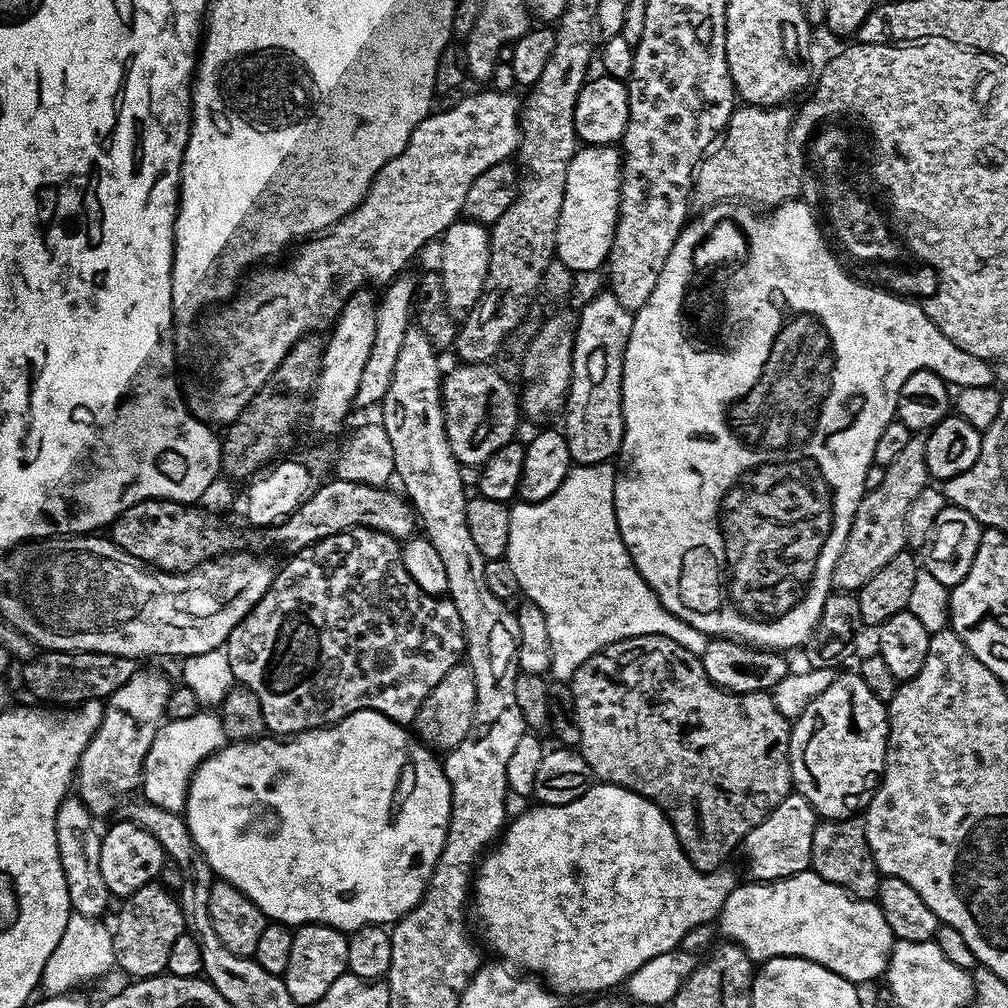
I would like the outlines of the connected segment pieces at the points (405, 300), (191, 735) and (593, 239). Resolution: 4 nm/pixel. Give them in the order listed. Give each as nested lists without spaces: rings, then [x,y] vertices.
[[[401,274],[383,289],[376,305],[376,329],[374,346],[370,346],[370,358],[366,358],[366,367],[362,369],[362,382],[358,382],[358,394],[355,403],[364,408],[379,405],[386,390],[390,390],[390,378],[394,378],[394,365],[398,362],[398,353],[402,351],[402,341],[406,330],[414,324],[414,305],[416,302],[417,277]]]
[[[203,714],[190,720],[168,720],[161,724],[150,754],[146,754],[142,777],[142,796],[149,804],[157,804],[171,812],[183,813],[188,797],[188,783],[196,773],[196,767],[208,756],[213,756],[226,743],[224,727],[219,718],[210,720]]]
[[[590,144],[577,147],[566,170],[562,214],[558,214],[555,259],[566,262],[573,274],[596,272],[605,267],[620,213],[622,152],[619,147]]]

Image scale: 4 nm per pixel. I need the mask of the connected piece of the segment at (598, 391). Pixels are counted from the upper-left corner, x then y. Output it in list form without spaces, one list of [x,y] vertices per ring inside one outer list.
[[[604,290],[581,310],[580,322],[575,323],[572,380],[562,409],[562,431],[570,446],[573,465],[607,464],[620,451],[624,437],[622,370],[633,315],[612,291]]]

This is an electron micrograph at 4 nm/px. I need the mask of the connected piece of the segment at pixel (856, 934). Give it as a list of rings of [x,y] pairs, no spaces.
[[[811,870],[799,872],[793,876],[787,876],[781,880],[765,880],[763,882],[747,883],[748,884],[744,884],[744,882],[737,883],[736,889],[728,895],[718,917],[718,925],[720,924],[720,932],[724,935],[723,939],[740,947],[752,961],[763,962],[770,958],[778,958],[779,956],[806,958],[810,962],[818,962],[822,966],[826,966],[826,970],[834,970],[834,974],[846,978],[850,983],[857,986],[863,986],[867,980],[876,980],[879,976],[881,979],[881,977],[887,973],[888,959],[892,953],[894,937],[890,930],[890,926],[886,922],[886,918],[882,914],[879,904],[877,904],[875,900],[856,900],[849,892],[842,890],[838,886],[834,886],[830,882],[826,882],[818,873]]]

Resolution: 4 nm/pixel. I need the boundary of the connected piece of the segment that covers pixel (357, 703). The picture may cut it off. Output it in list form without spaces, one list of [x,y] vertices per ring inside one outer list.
[[[352,528],[349,532],[339,532],[330,538],[322,538],[314,542],[308,548],[303,548],[301,552],[287,557],[288,561],[285,562],[284,569],[281,572],[279,569],[273,575],[272,584],[266,590],[266,594],[262,594],[262,598],[250,610],[250,614],[246,614],[246,618],[238,622],[234,630],[230,630],[226,647],[235,683],[239,687],[248,688],[258,698],[258,706],[262,706],[265,729],[273,737],[287,738],[297,736],[300,732],[308,732],[311,728],[326,728],[329,724],[337,724],[342,718],[362,710],[380,712],[395,724],[411,725],[426,694],[430,694],[430,690],[434,690],[434,686],[442,682],[446,670],[461,663],[466,652],[464,627],[462,618],[458,618],[458,610],[454,602],[440,596],[432,596],[426,590],[422,590],[422,586],[418,586],[418,582],[410,578],[402,559],[401,545],[396,544],[399,544],[397,537],[373,528]]]

